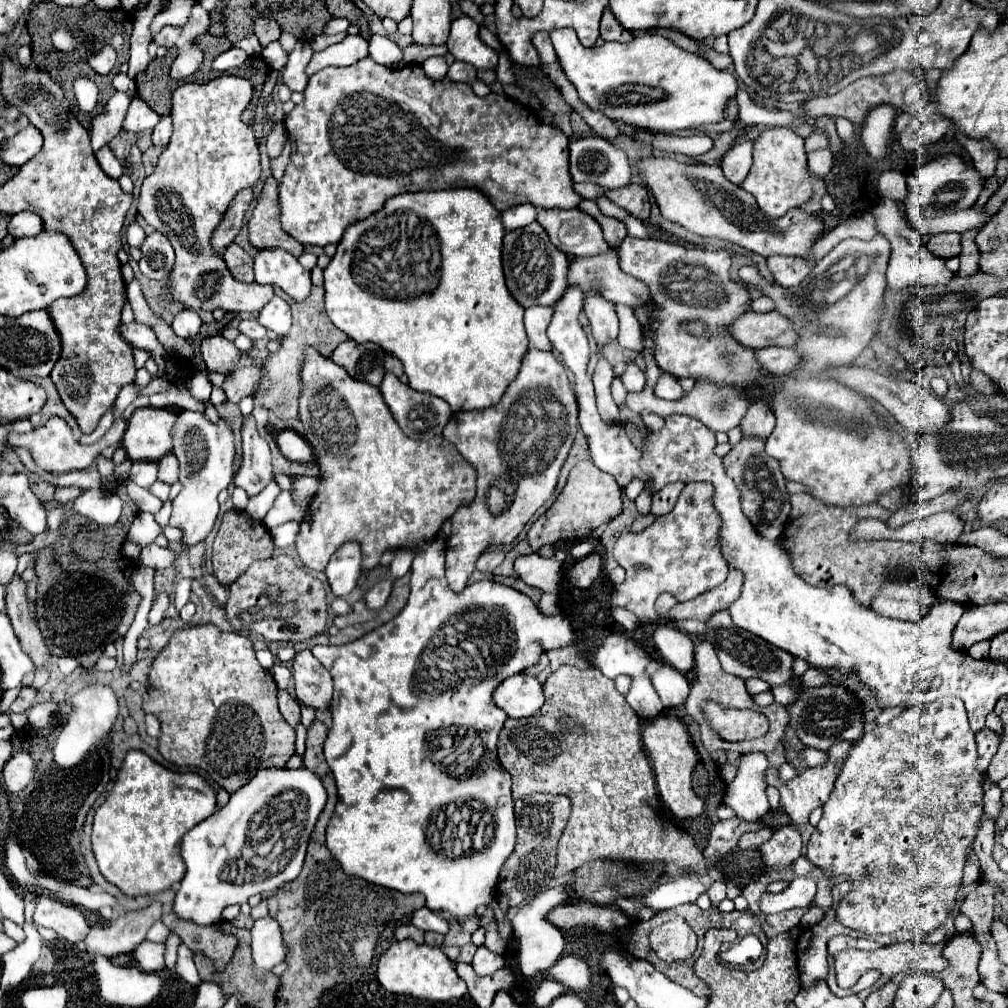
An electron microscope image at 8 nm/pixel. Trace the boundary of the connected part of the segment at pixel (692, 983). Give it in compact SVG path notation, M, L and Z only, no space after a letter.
M652 957L652 963L656 969L660 969L664 975L670 977L670 981L676 981L688 989L692 989L696 995L708 995L710 989L704 981L700 981L700 977L694 973L694 963L672 963L672 965L664 965L662 961L658 961L656 957Z

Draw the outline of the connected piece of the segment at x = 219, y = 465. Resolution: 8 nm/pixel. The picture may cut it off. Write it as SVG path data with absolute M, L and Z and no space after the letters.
M180 411L174 423L174 447L172 453L180 463L180 485L182 491L172 501L170 525L182 531L182 543L186 547L202 543L212 531L218 517L218 493L232 483L236 475L236 441L234 429L226 419L218 423L208 421L200 411Z

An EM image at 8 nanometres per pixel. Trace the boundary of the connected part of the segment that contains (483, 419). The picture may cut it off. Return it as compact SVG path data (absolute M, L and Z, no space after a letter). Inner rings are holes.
M530 349L522 361L518 377L508 385L498 405L484 411L454 413L450 417L448 425L444 427L444 437L454 443L460 455L478 471L476 499L468 507L458 509L450 519L452 537L448 537L446 541L446 579L452 591L462 591L468 585L474 563L490 543L512 545L530 517L544 505L544 501L552 497L560 467L564 465L578 431L576 415L576 395L568 381L564 365L550 351ZM528 391L534 391L536 399L532 397L530 401L524 401L526 397L522 395L526 395ZM536 393L544 401L538 401ZM508 467L510 481L516 485L516 499L502 513L494 515L486 505L486 493L494 479L508 475Z

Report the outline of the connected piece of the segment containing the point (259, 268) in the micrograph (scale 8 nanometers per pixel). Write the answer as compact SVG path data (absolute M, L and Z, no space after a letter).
M282 249L256 251L254 271L256 283L280 287L294 301L304 301L310 295L312 289L310 271L304 269L294 255Z

